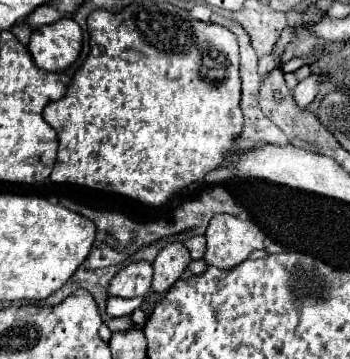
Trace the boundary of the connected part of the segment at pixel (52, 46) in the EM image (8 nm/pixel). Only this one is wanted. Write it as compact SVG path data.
M61 18L53 24L39 26L31 34L31 40L29 40L27 48L29 48L29 54L31 54L31 58L35 60L35 64L39 68L43 68L47 72L63 72L79 58L81 44L83 44L83 34L81 34L79 24L73 18Z

